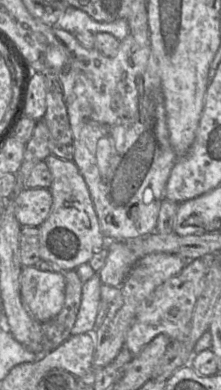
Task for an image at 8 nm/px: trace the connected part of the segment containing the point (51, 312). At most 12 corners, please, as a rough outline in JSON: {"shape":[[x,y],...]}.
{"shape":[[23,267],[21,299],[38,322],[65,301],[64,273]]}

